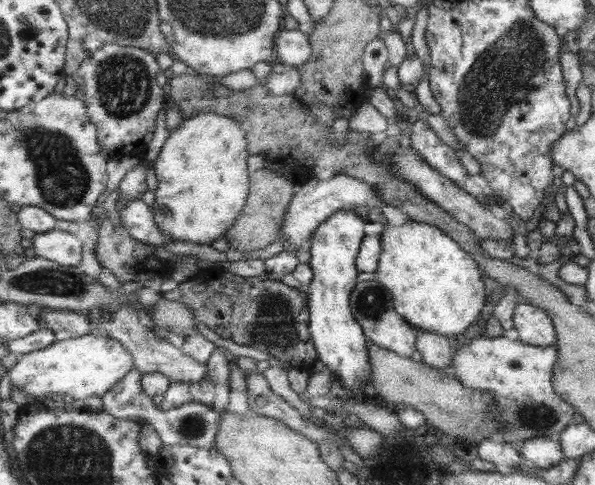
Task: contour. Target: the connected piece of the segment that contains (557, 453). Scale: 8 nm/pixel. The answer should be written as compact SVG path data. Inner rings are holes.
M534 437L525 441L520 452L524 458L530 459L538 468L546 469L565 460L561 441L550 437Z

